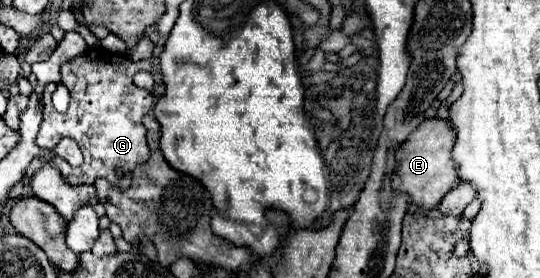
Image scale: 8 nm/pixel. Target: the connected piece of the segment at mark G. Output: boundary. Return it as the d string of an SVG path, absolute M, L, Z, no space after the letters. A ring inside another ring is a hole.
M90 47L84 55L62 65L62 85L70 91L70 107L66 113L58 113L50 101L56 85L48 85L44 91L44 121L36 141L40 149L48 151L52 151L62 137L72 137L80 145L84 155L84 163L80 167L70 167L60 157L52 159L68 183L94 183L102 177L124 189L130 185L134 167L148 161L150 149L146 143L146 127L142 125L142 117L152 109L154 97L146 89L138 89L132 83L132 75L140 69L150 71L150 67L150 61L134 63L128 55L110 53L102 47ZM116 169L122 169L124 175L118 177Z

